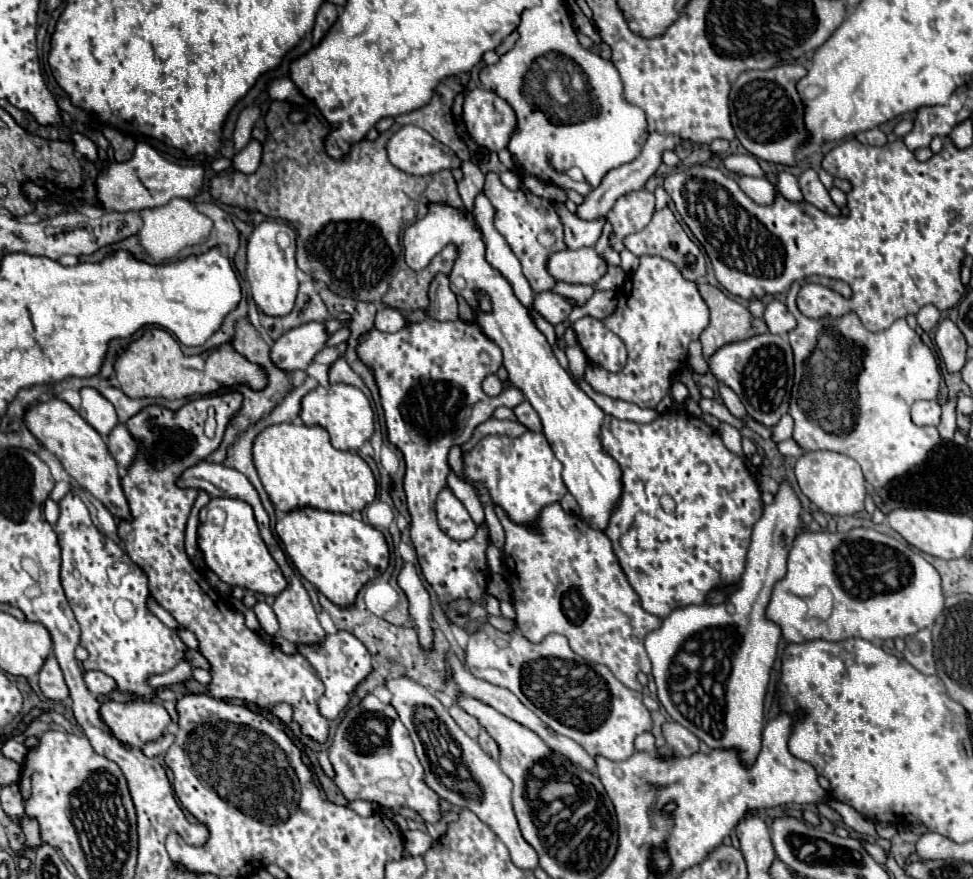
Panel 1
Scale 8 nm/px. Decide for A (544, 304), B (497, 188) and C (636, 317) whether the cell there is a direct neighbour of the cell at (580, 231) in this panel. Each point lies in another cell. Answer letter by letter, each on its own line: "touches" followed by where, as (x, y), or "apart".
A: apart
B: touches (562, 225)
C: apart

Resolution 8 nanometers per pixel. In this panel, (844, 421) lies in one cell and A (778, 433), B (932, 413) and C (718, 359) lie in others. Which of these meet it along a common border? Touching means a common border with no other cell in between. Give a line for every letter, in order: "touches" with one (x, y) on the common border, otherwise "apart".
A: touches (793, 423)
B: touches (911, 417)
C: touches (793, 372)

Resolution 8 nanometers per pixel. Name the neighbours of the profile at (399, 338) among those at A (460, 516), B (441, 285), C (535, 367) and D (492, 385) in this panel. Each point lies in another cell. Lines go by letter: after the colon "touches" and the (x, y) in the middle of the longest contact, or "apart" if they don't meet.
A: touches (440, 526)
B: touches (440, 320)
C: touches (492, 339)
D: touches (484, 391)

